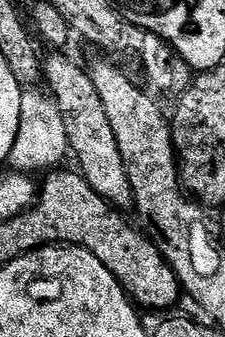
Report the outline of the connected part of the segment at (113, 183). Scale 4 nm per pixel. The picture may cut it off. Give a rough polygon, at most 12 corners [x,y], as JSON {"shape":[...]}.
{"shape":[[44,59],[44,83],[86,184],[129,208],[124,157],[89,70]]}

